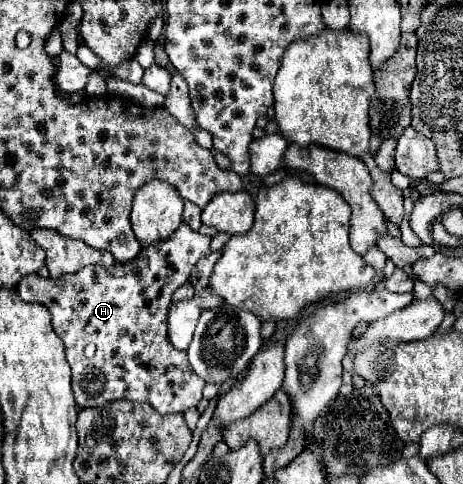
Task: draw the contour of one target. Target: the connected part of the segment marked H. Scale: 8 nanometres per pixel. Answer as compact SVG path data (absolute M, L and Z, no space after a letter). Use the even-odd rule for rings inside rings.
M180 225L168 239L160 241L160 243L152 243L152 245L146 245L142 247L142 251L130 261L130 263L114 263L112 269L102 269L102 265L88 265L76 273L66 273L64 277L58 277L58 279L50 279L50 277L38 277L38 275L28 275L28 277L22 277L22 281L18 283L16 291L18 295L24 299L24 301L30 301L30 303L42 303L46 305L50 311L52 311L52 327L54 331L62 337L64 345L66 345L66 359L72 367L72 391L74 391L74 397L76 397L76 405L80 409L84 407L98 407L98 405L104 405L104 403L112 403L112 401L118 401L118 399L128 399L128 401L148 401L158 413L162 415L172 415L172 413L184 413L186 409L190 407L196 407L202 399L202 389L204 389L204 381L190 369L190 363L188 363L188 357L184 351L176 351L170 341L168 341L168 335L166 335L166 317L168 317L168 309L170 309L170 297L172 293L184 285L188 279L190 279L190 273L194 269L194 265L198 263L200 257L206 257L210 255L210 237L206 235L200 235L198 231L190 229L188 225Z

